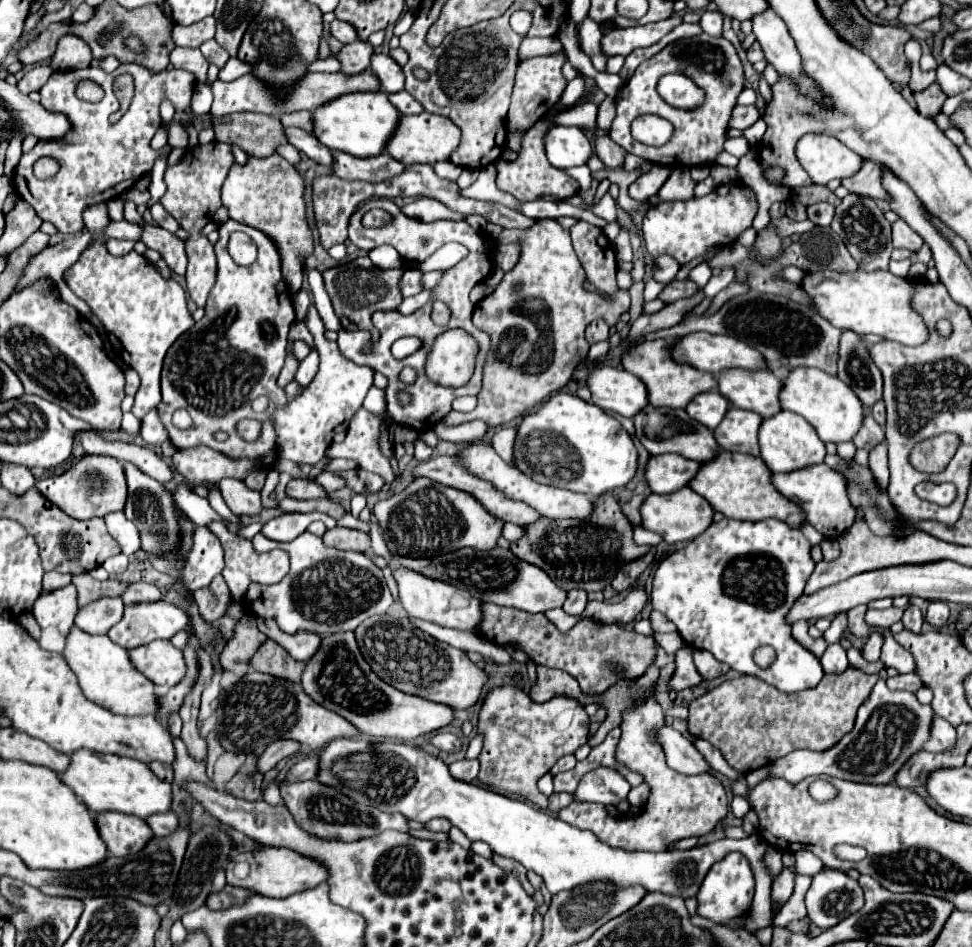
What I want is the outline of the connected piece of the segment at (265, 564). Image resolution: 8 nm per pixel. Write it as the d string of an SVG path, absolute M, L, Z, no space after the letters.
M210 523L210 531L220 539L222 547L226 551L226 567L224 567L222 575L228 583L232 599L240 601L250 583L278 583L278 579L282 579L286 575L290 563L288 563L288 555L284 551L274 549L268 553L256 553L252 547L252 541L242 539L236 533L228 531L222 523Z

